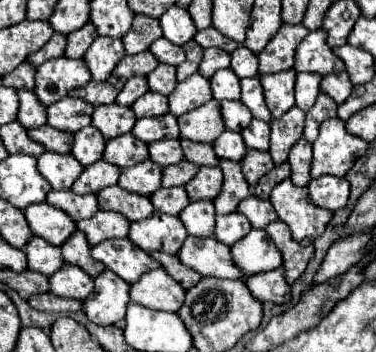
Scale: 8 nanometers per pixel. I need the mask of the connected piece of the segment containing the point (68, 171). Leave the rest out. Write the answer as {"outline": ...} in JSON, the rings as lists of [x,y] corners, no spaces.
{"outline":[[[48,154],[38,158],[38,172],[54,190],[66,190],[80,176],[82,166],[72,154]]]}

